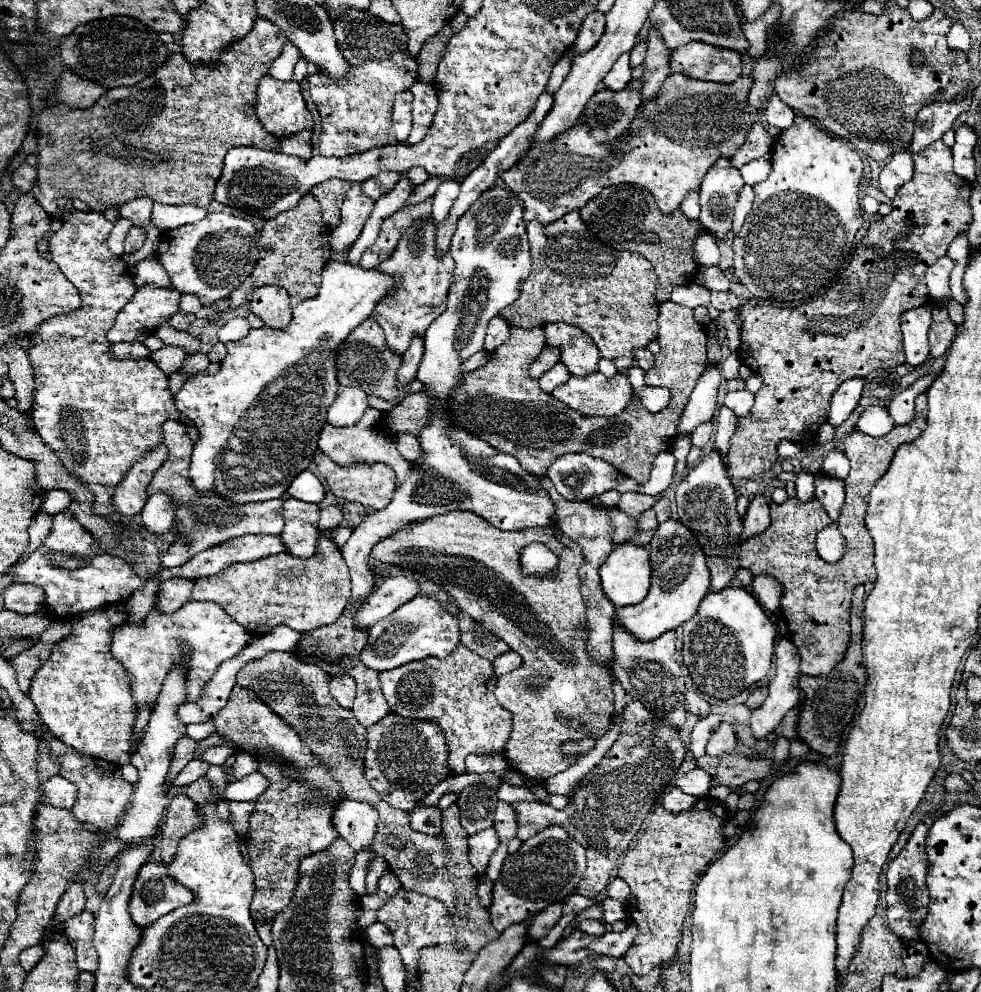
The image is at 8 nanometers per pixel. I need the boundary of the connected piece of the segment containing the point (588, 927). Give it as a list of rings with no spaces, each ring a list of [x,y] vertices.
[[[592,919],[582,920],[581,923],[579,923],[578,928],[582,932],[593,936],[601,936],[606,932],[604,926],[601,923]]]

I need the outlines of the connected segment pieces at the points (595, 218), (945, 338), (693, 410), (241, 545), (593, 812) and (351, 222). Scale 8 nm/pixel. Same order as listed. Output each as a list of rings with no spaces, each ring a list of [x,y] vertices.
[[[621,184],[605,188],[597,198],[589,200],[581,208],[581,218],[587,228],[607,246],[613,246],[615,250],[633,250],[655,264],[655,270],[659,274],[659,302],[669,300],[675,286],[689,284],[697,274],[693,244],[705,228],[699,220],[689,220],[679,208],[671,214],[663,214],[653,194],[641,186]]]
[[[945,304],[933,306],[933,324],[929,329],[931,356],[941,358],[949,350],[953,338],[955,338],[955,324],[949,320]]]
[[[707,366],[699,376],[689,404],[679,420],[679,432],[693,432],[699,424],[709,422],[717,410],[717,390],[721,384],[721,372],[717,366]]]
[[[249,534],[249,536],[239,536],[239,538],[233,538],[229,542],[221,542],[213,548],[207,548],[205,552],[199,552],[195,554],[189,562],[185,562],[183,566],[177,566],[177,568],[163,568],[159,572],[159,578],[161,580],[169,580],[169,578],[189,578],[189,580],[197,580],[201,576],[213,576],[221,570],[225,570],[229,564],[233,562],[253,562],[253,560],[259,560],[259,558],[265,558],[265,556],[271,556],[271,554],[279,554],[279,552],[285,552],[285,544],[281,540],[281,536],[271,536],[271,534]]]
[[[639,700],[627,704],[623,720],[617,742],[579,782],[565,810],[539,808],[537,802],[511,804],[517,812],[517,836],[521,840],[529,840],[549,824],[561,824],[569,836],[587,850],[587,870],[577,888],[577,894],[587,898],[597,898],[607,888],[613,868],[617,868],[619,858],[629,850],[641,832],[643,822],[653,806],[657,806],[657,800],[669,790],[671,780],[687,752],[679,732],[653,716]]]
[[[351,184],[345,202],[341,206],[341,224],[331,232],[331,250],[333,252],[345,252],[353,246],[353,242],[359,238],[365,220],[369,218],[373,210],[375,200],[365,196],[361,190],[361,184]]]

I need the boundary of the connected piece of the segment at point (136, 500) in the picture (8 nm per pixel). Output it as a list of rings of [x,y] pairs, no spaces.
[[[157,444],[151,452],[147,452],[137,464],[131,466],[131,470],[125,474],[121,484],[115,490],[113,504],[117,508],[117,514],[121,516],[135,516],[143,510],[147,502],[147,484],[151,482],[153,472],[165,462],[167,458],[167,446]]]

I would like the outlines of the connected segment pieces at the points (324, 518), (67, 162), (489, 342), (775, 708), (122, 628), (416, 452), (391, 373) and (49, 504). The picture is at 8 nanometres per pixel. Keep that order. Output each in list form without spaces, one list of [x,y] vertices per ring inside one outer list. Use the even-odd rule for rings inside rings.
[[[325,506],[321,508],[321,518],[319,518],[319,528],[321,530],[331,530],[343,522],[343,512],[337,506]]]
[[[257,20],[253,30],[245,38],[225,46],[223,52],[217,56],[217,60],[213,64],[191,64],[191,62],[187,62],[187,58],[183,54],[173,54],[173,56],[167,58],[167,62],[153,76],[147,76],[145,80],[141,80],[139,84],[129,86],[129,88],[125,88],[125,86],[111,88],[91,108],[81,110],[81,108],[69,108],[65,104],[55,104],[55,106],[43,110],[41,116],[39,116],[39,138],[37,138],[39,164],[37,164],[37,180],[35,180],[35,186],[33,186],[35,200],[51,216],[53,216],[55,200],[61,198],[61,196],[79,198],[89,208],[115,208],[115,206],[121,206],[121,204],[125,204],[125,202],[129,202],[133,198],[141,198],[141,196],[147,196],[153,202],[159,202],[159,204],[195,204],[195,206],[207,208],[209,202],[213,200],[213,190],[215,190],[215,184],[217,184],[217,180],[221,176],[221,160],[231,148],[235,148],[235,146],[255,146],[255,148],[261,148],[261,150],[279,152],[279,138],[275,134],[265,132],[265,128],[259,124],[257,116],[253,116],[255,114],[253,104],[257,102],[259,78],[267,74],[269,64],[281,54],[285,44],[287,44],[287,36],[279,28],[273,28],[273,24],[269,24],[265,20]]]
[[[495,316],[495,318],[489,322],[489,326],[487,326],[485,350],[487,350],[487,352],[495,352],[507,338],[509,338],[509,324],[507,324],[503,318]]]
[[[781,638],[775,646],[777,674],[769,684],[765,704],[751,712],[751,730],[755,738],[767,738],[783,716],[799,702],[799,652],[789,638]]]
[[[187,602],[179,612],[175,614],[159,614],[151,610],[147,620],[141,624],[123,622],[113,632],[113,644],[111,652],[113,656],[127,668],[127,672],[133,676],[131,688],[135,694],[135,706],[149,704],[153,706],[157,700],[157,692],[161,690],[161,684],[171,668],[173,662],[177,662],[181,650],[179,642],[187,642],[191,646],[191,660],[189,660],[189,702],[195,702],[201,698],[203,686],[211,680],[219,664],[227,658],[233,658],[237,652],[241,652],[249,644],[251,634],[241,628],[219,604],[215,602]]]
[[[399,432],[395,434],[395,444],[397,444],[397,450],[401,452],[401,456],[409,458],[409,462],[415,462],[415,464],[421,464],[421,448],[417,444],[417,438],[413,434],[407,434],[407,432]]]
[[[367,318],[363,324],[359,324],[345,338],[345,342],[341,342],[341,346],[337,348],[337,380],[339,380],[339,384],[361,388],[363,392],[379,396],[383,400],[405,398],[407,386],[401,390],[395,386],[395,376],[397,376],[399,366],[401,366],[401,356],[389,352],[389,346],[385,344],[385,334],[381,332],[381,326],[373,318]]]
[[[49,490],[45,494],[43,506],[41,506],[47,514],[59,514],[59,512],[67,512],[69,510],[69,492],[63,490]]]

